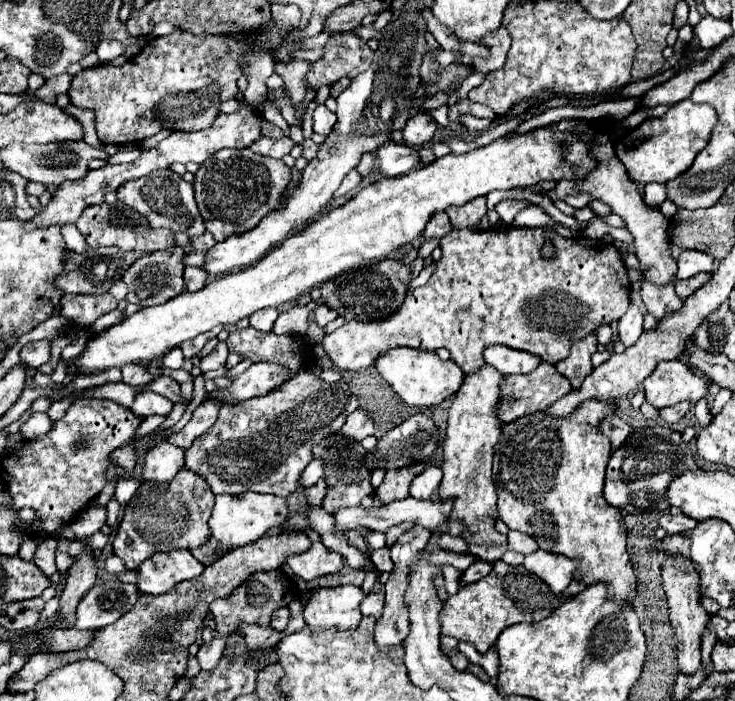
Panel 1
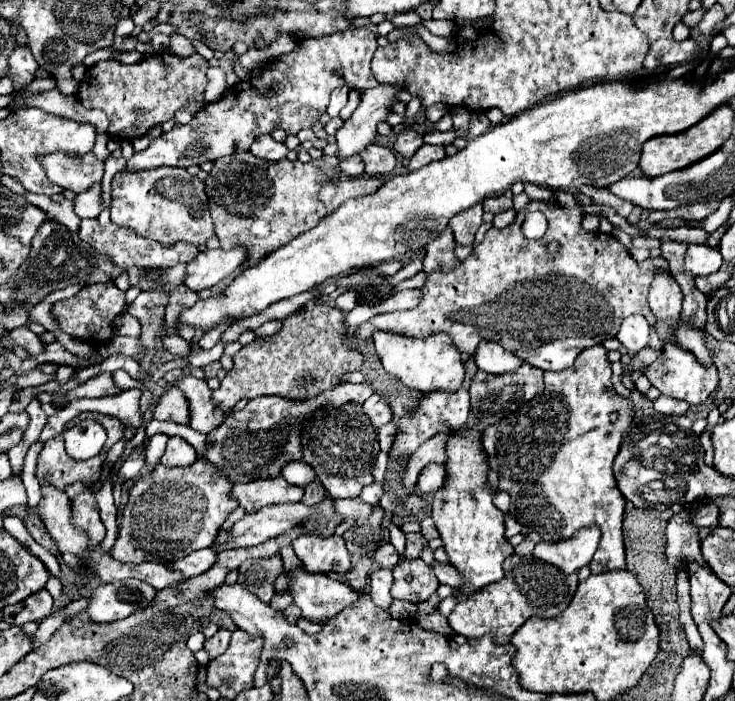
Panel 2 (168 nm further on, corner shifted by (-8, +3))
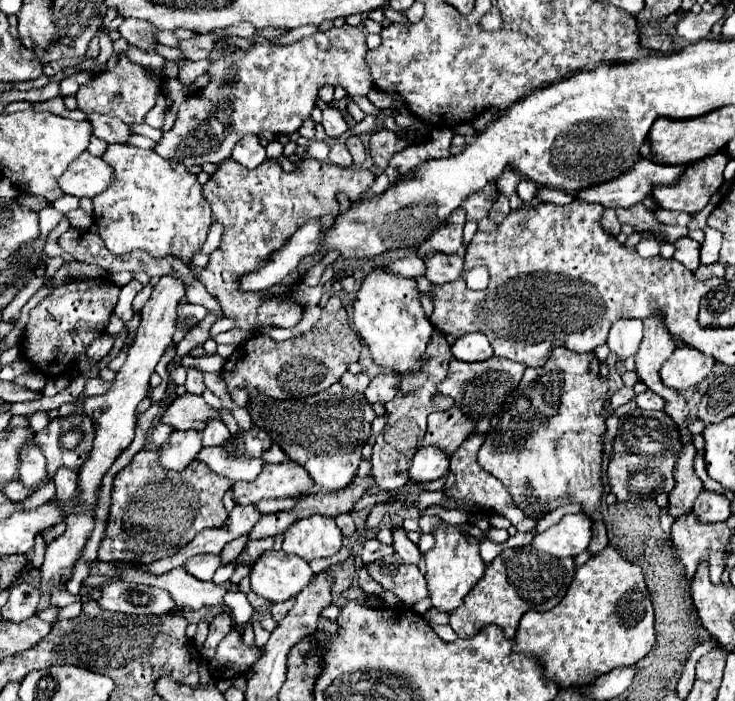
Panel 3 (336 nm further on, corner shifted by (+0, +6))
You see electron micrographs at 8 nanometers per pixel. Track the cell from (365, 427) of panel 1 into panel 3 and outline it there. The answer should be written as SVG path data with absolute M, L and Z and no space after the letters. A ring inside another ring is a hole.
M386 372L386 374L372 378L370 386L364 392L366 400L370 404L376 404L376 402L386 404L388 400L392 400L396 396L396 392L400 388L400 378L402 378L402 374L396 374L396 372Z

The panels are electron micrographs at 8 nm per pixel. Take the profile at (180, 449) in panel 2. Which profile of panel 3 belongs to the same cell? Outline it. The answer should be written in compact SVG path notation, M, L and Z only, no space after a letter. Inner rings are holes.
M176 430L170 440L158 450L160 466L168 470L184 470L190 462L196 460L196 454L202 450L198 430Z

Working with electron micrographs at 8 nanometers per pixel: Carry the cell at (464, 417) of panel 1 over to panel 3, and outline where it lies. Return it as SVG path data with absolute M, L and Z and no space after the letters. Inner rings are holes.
M442 524L434 532L434 538L436 538L436 544L424 556L426 558L428 596L430 596L432 608L450 614L452 610L456 610L462 604L462 600L470 592L470 588L484 576L486 564L480 558L480 550L478 550L480 542L462 534L458 526Z

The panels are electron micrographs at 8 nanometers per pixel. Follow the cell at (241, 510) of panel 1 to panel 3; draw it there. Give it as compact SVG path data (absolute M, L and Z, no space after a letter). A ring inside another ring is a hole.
M286 460L280 464L266 464L252 482L236 482L232 498L236 504L248 506L262 498L298 498L312 492L314 482L298 462Z

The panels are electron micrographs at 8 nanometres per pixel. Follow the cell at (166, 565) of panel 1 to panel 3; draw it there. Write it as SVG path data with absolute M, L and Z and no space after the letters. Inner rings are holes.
M200 554L200 556L194 556L190 558L186 564L184 564L184 570L190 572L192 576L196 576L198 580L212 580L214 572L220 568L220 556L214 556L214 554Z

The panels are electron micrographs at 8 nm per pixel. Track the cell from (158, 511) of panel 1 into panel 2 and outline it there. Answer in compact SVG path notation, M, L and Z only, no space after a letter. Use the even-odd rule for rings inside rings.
M198 459L188 467L164 467L158 465L152 473L144 473L136 479L134 487L130 489L130 499L120 515L120 533L112 547L112 557L122 563L172 563L186 557L192 551L210 547L220 525L228 519L228 515L238 507L236 501L230 497L230 481L206 459Z

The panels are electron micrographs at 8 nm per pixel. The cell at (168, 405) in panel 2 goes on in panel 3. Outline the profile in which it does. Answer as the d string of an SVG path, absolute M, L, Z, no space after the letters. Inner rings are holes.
M194 394L174 398L162 416L162 422L170 424L174 430L204 430L204 422L210 420L220 420L220 412L208 406L202 396Z

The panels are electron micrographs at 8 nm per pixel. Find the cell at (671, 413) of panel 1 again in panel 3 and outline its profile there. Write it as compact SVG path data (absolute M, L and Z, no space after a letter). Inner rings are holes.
M646 390L646 392L636 396L636 406L642 408L642 410L662 410L664 408L664 400L658 394Z

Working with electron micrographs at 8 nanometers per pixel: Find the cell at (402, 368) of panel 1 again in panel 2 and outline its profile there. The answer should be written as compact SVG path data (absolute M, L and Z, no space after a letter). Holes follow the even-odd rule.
M378 331L374 333L374 347L384 369L390 375L398 377L410 389L416 389L420 393L448 389L448 393L454 393L454 389L460 389L460 385L464 383L466 371L460 361L460 353L456 351L452 339L446 333L436 333L426 339L412 339Z

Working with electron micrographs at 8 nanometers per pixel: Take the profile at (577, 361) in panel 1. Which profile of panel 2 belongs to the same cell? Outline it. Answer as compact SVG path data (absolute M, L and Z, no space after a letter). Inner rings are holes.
M592 345L584 349L576 357L572 369L546 371L544 383L546 387L542 395L536 395L524 407L484 431L482 441L484 449L490 455L492 471L498 473L498 487L502 491L508 491L508 495L512 497L508 513L516 517L522 525L534 529L542 537L542 541L572 539L576 531L598 525L602 531L602 539L598 551L590 561L592 575L612 569L626 569L626 547L622 535L626 501L616 487L612 463L620 449L622 435L634 419L634 403L630 397L622 397L616 393L612 385L610 361L602 345Z

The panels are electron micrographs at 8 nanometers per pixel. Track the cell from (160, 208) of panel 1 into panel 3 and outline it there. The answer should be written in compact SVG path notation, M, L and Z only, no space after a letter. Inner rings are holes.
M110 144L102 158L114 168L114 182L92 202L98 234L106 248L116 256L132 250L144 250L154 258L174 256L190 266L212 222L210 206L202 196L196 176L180 162L160 158L154 150L140 150L130 144Z

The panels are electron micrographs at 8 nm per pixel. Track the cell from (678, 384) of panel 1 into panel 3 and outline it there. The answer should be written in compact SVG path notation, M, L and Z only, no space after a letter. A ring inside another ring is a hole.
M682 346L676 348L674 354L664 362L660 378L666 386L682 392L702 382L712 372L714 364L716 360L712 356L706 356L690 346Z

